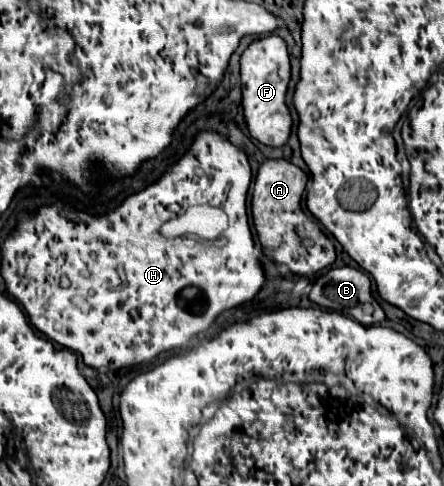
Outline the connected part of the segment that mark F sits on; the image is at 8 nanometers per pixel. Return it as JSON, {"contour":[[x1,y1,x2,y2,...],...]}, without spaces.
{"contour":[[269,34,257,38,241,56,241,82,243,82,243,108,249,132,255,140,269,146,283,146,289,140,293,118,287,104,287,88,291,82,289,50,281,36]]}

